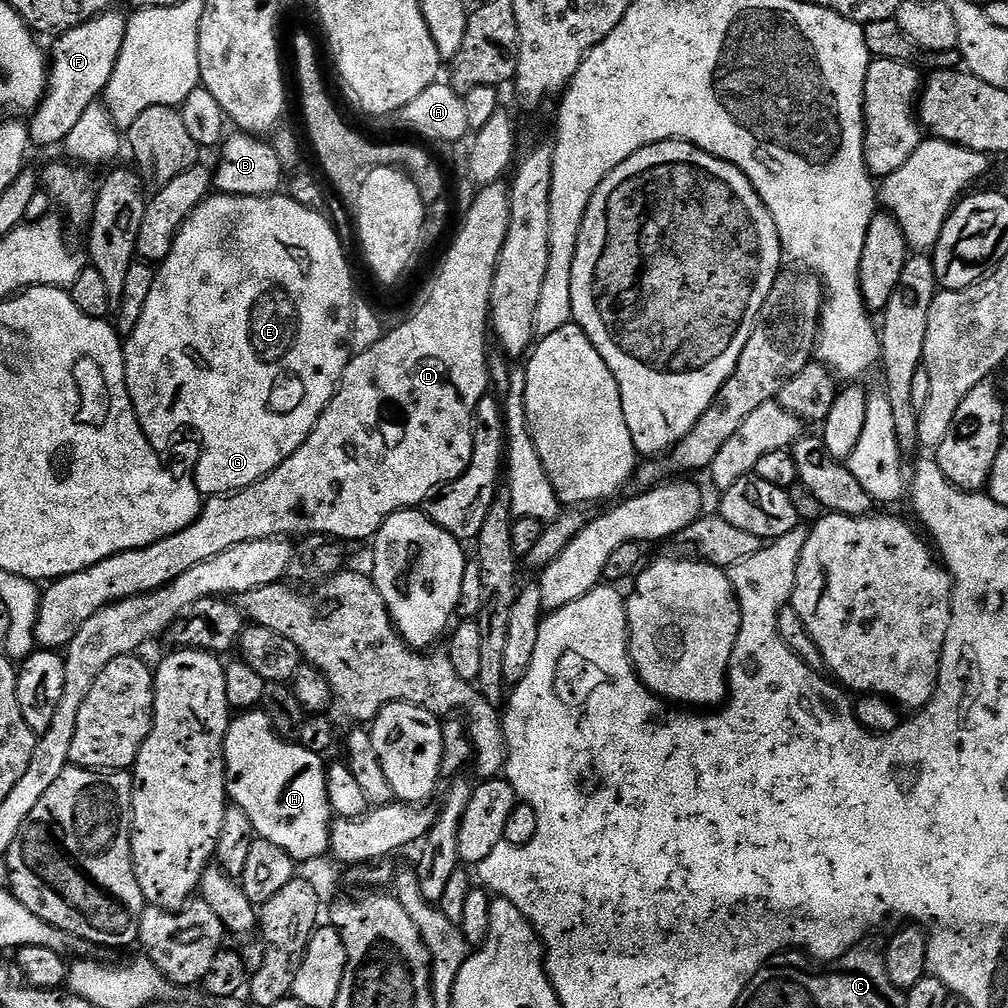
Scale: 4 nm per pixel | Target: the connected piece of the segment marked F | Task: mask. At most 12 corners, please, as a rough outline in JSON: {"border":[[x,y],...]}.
{"border":[[109,10],[55,37],[37,149],[63,145],[103,97],[127,17]]}

